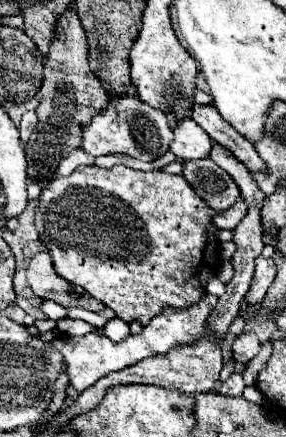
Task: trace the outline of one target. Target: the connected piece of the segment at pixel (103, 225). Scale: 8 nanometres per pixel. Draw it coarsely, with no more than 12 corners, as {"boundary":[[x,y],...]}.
{"boundary":[[85,166],[35,212],[127,324],[199,304],[219,228],[183,176]]}

